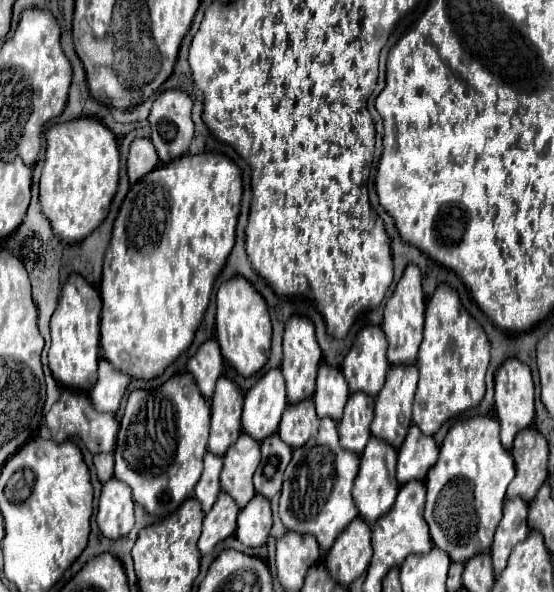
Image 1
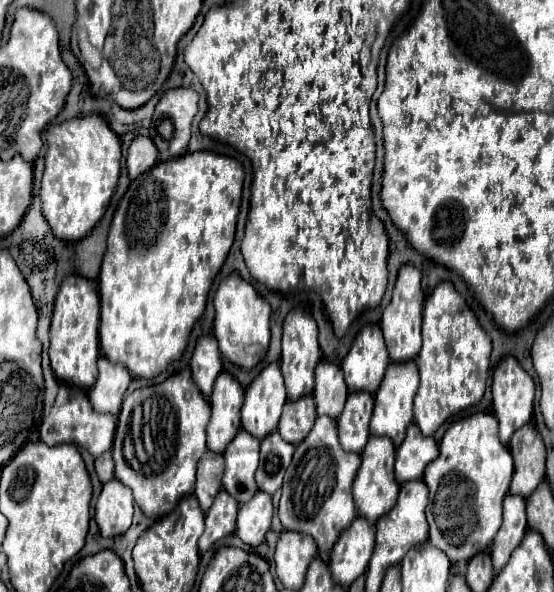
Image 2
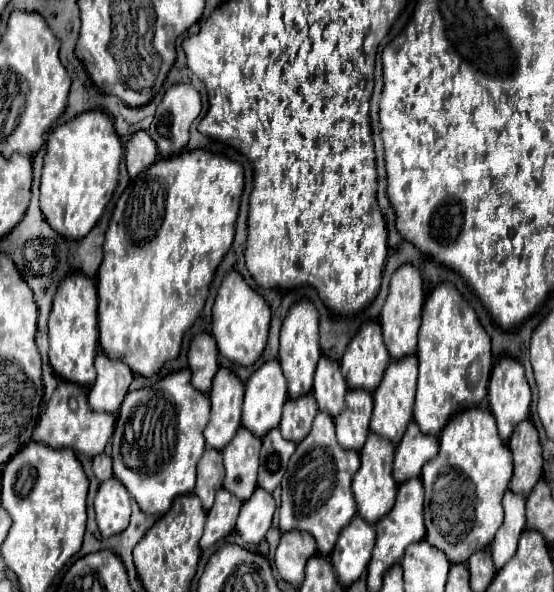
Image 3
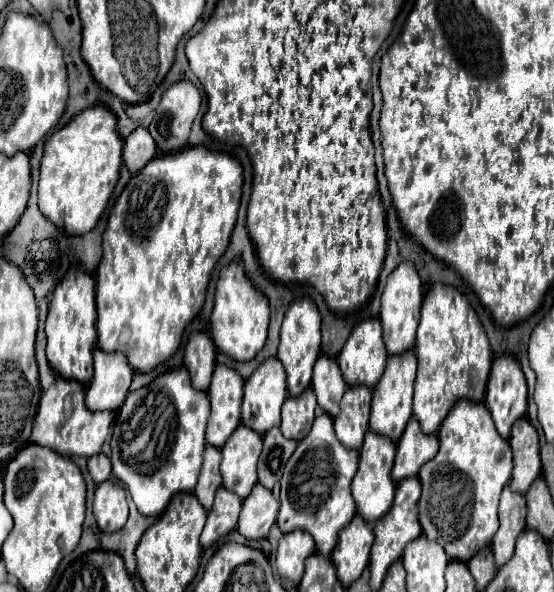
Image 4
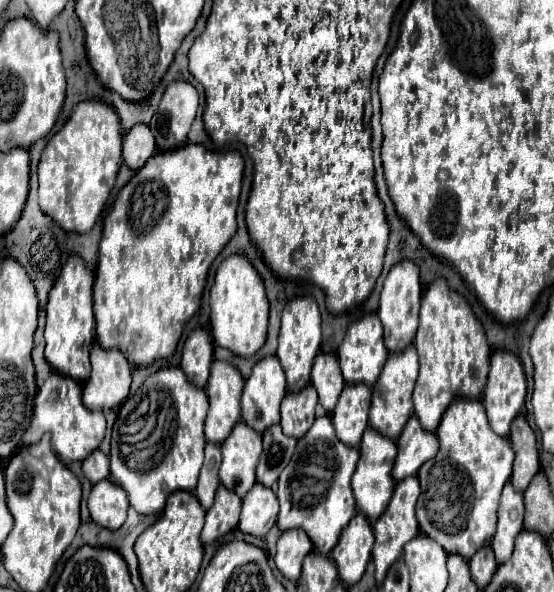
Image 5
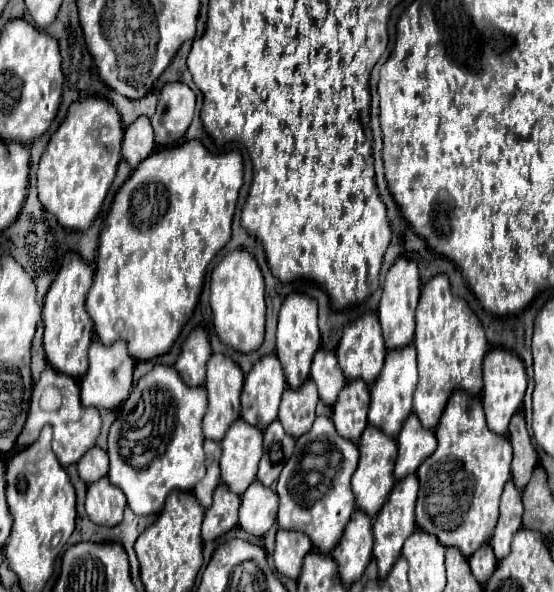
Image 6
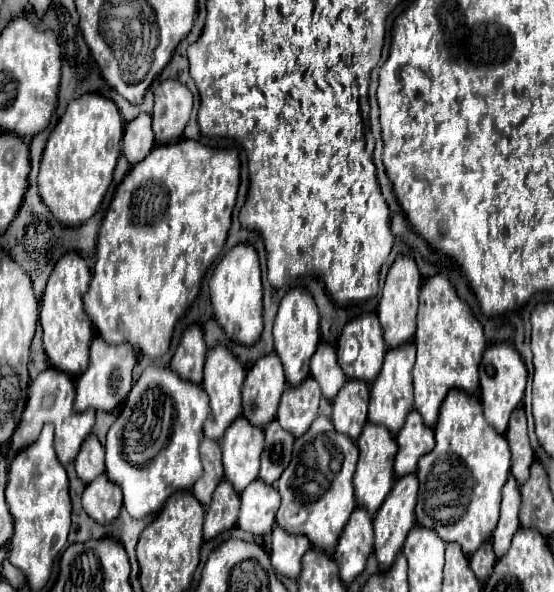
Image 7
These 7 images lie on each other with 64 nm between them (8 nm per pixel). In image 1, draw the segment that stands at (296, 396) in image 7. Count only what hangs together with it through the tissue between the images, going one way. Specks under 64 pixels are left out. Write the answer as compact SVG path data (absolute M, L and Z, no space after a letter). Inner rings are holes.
M306 398L286 408L280 420L278 436L290 448L300 448L306 440L310 440L310 436L314 436L314 432L318 432L318 424L320 418L316 416L314 402L312 398Z

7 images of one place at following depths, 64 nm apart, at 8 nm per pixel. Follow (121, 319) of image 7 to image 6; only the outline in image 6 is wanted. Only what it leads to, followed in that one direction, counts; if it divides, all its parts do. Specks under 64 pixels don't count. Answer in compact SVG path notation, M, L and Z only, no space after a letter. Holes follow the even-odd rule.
M188 140L150 154L114 196L112 210L100 232L94 284L86 298L102 344L124 340L130 356L144 362L170 352L184 324L192 318L202 292L206 266L232 236L232 218L242 186L242 156L238 150L226 154L208 152L200 140Z

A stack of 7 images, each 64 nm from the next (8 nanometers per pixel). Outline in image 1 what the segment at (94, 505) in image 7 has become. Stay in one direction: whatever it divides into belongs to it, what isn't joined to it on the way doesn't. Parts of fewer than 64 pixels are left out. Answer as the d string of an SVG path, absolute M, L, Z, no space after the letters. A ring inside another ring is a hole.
M116 478L104 484L98 500L96 522L100 532L110 540L128 536L134 526L134 502L132 492L126 488L126 484Z

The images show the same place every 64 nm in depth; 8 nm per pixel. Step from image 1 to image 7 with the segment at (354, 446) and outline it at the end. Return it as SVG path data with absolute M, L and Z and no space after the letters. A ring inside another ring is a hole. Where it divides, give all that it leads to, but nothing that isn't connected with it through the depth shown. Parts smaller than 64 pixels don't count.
M348 380L332 400L334 428L356 440L366 424L370 386L364 380Z

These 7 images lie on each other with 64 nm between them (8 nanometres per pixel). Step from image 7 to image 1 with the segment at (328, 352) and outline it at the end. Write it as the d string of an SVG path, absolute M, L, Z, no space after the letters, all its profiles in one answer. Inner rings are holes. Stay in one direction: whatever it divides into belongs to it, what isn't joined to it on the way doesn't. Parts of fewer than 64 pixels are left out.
M320 364L318 380L316 380L316 392L314 392L314 404L320 418L332 418L340 420L346 400L348 400L348 384L342 376L340 368Z

